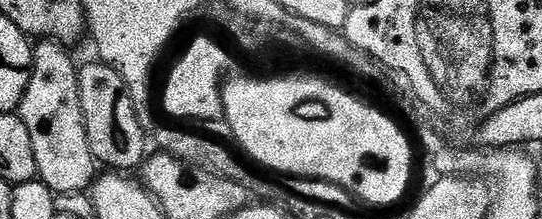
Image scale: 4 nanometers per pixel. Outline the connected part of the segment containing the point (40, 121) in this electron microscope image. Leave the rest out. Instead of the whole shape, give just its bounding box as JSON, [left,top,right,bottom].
[18,41,98,197]

